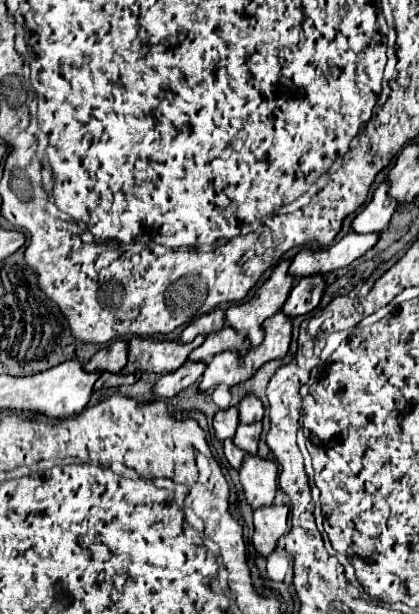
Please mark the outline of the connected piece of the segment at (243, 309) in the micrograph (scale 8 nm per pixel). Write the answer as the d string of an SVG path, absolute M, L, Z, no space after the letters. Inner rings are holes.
M280 261L250 301L232 305L226 311L226 325L250 339L250 347L258 347L258 343L262 343L262 323L278 313L290 295L294 279L288 277L288 265L290 261Z

